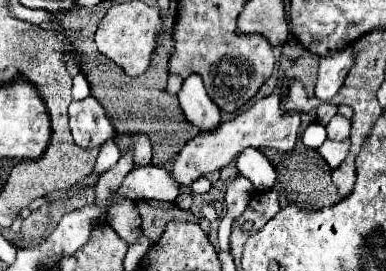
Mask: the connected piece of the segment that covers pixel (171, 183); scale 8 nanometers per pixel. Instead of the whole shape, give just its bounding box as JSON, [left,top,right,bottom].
[115,166,181,202]

